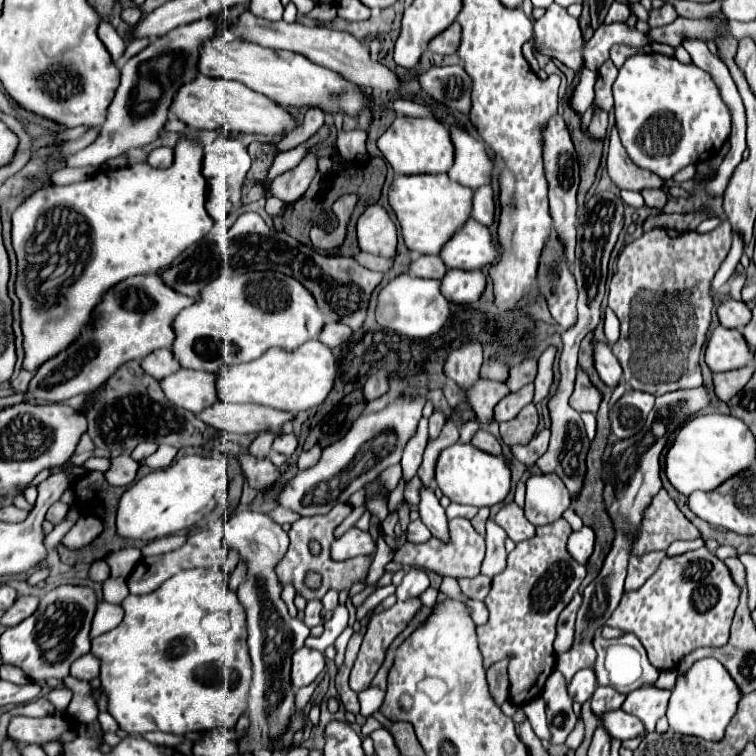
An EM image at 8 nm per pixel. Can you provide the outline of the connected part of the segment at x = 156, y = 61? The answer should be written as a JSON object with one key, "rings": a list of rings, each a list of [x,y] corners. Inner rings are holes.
{"rings":[[[201,19],[189,23],[189,27],[177,27],[169,35],[153,39],[141,53],[131,57],[121,69],[121,85],[109,105],[107,121],[99,127],[101,135],[89,147],[67,159],[67,167],[95,167],[99,169],[107,159],[125,155],[131,147],[145,147],[157,139],[169,115],[169,107],[177,89],[197,77],[199,47],[205,39],[221,33],[217,19]]]}

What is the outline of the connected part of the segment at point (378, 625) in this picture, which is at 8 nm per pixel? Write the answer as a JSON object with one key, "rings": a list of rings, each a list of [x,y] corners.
{"rings":[[[409,599],[405,603],[397,603],[381,615],[373,615],[373,621],[367,625],[367,633],[363,637],[357,661],[351,669],[351,689],[363,691],[371,685],[375,673],[383,665],[385,653],[393,639],[409,625],[409,621],[421,609],[421,599]]]}

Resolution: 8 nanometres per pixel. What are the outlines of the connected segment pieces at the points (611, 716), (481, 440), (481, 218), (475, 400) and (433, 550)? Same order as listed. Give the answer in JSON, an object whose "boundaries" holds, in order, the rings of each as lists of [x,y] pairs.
{"boundaries":[[[[621,709],[603,713],[603,715],[599,717],[599,721],[601,721],[601,725],[605,727],[605,731],[607,731],[613,739],[621,739],[621,741],[623,741],[623,739],[631,739],[631,737],[637,737],[637,735],[643,735],[643,733],[645,733],[643,723],[641,723],[637,717],[625,713],[625,711],[621,711]]],[[[481,429],[475,437],[473,437],[473,445],[485,453],[491,453],[491,455],[501,455],[501,443],[485,429]]],[[[477,187],[473,191],[473,211],[471,217],[477,219],[481,225],[491,225],[493,223],[493,191],[491,187]]],[[[479,379],[477,383],[473,383],[473,387],[465,389],[465,395],[467,395],[467,401],[469,405],[475,409],[477,413],[477,419],[487,425],[493,421],[493,409],[495,405],[505,397],[509,395],[509,387],[505,383],[499,383],[499,381],[485,381],[485,379]]],[[[451,519],[449,521],[449,539],[447,543],[405,543],[395,551],[395,561],[409,567],[429,569],[441,577],[477,577],[481,561],[485,557],[485,539],[473,529],[469,519]]]]}

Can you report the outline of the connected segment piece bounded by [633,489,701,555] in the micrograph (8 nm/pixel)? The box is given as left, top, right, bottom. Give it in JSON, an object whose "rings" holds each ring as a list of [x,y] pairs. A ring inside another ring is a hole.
{"rings":[[[665,489],[657,493],[649,511],[645,511],[639,537],[633,545],[633,555],[643,555],[657,549],[667,549],[677,539],[697,539],[701,533],[677,509]]]}

